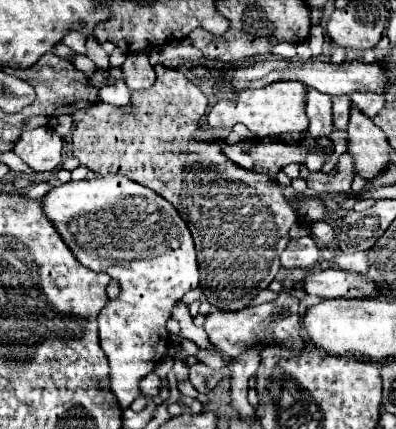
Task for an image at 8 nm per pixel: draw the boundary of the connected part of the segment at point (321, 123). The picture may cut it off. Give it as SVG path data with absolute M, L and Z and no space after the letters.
M307 89L305 97L305 111L309 117L309 129L307 133L313 137L319 135L329 135L333 131L333 121L331 121L331 97L325 93L317 93L317 89Z

